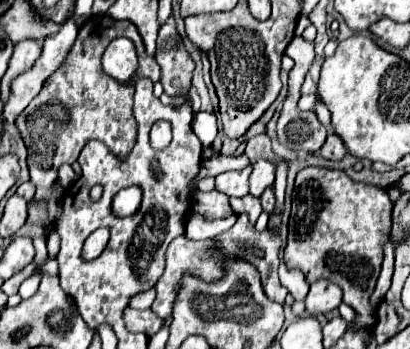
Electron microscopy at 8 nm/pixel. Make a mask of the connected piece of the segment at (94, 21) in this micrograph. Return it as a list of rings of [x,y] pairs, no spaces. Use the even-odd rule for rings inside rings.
[[[90,17],[80,33],[78,39],[68,53],[66,63],[46,81],[44,89],[36,95],[36,99],[16,117],[16,127],[22,133],[22,139],[28,149],[28,167],[30,167],[30,181],[36,185],[34,201],[42,203],[46,201],[48,217],[46,217],[46,229],[48,229],[48,253],[56,255],[60,249],[60,237],[56,231],[56,223],[62,211],[62,199],[60,193],[56,193],[54,185],[58,177],[54,173],[64,163],[74,163],[82,151],[82,147],[90,139],[98,139],[106,143],[116,155],[124,157],[134,147],[136,137],[136,123],[132,117],[132,87],[122,85],[108,77],[102,71],[102,51],[106,43],[110,43],[114,37],[128,37],[136,45],[136,53],[140,59],[138,75],[148,77],[152,81],[160,81],[160,69],[158,63],[146,55],[142,37],[134,23],[130,21],[114,21],[110,17]]]

